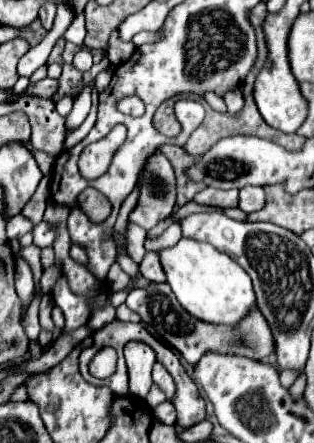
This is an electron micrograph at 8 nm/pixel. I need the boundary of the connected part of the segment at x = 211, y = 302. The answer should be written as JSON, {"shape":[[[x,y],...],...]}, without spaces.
{"shape":[[[182,237],[174,247],[162,249],[158,255],[172,293],[192,317],[206,323],[236,325],[248,315],[248,309],[256,305],[248,273],[240,265],[236,265],[232,257],[218,251],[216,247],[204,241]]]}

